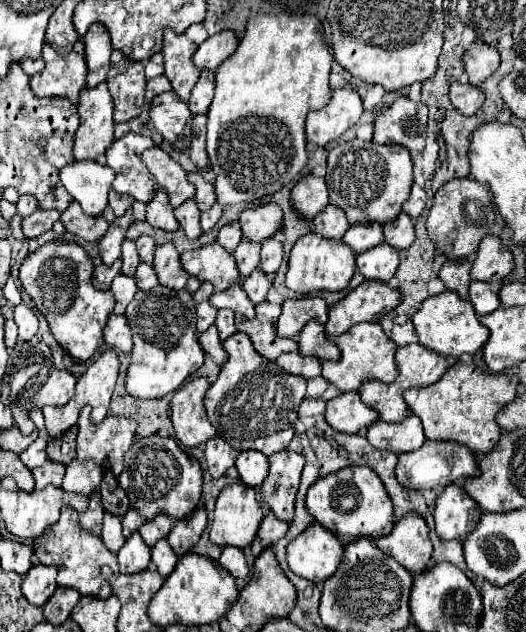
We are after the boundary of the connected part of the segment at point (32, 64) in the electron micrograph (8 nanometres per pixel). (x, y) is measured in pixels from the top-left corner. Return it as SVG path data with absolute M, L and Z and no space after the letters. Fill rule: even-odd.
M23 58L19 64L21 64L21 68L25 70L25 74L29 74L29 76L33 76L33 74L39 74L39 72L45 68L45 62L43 62L43 58L39 58L39 60Z

